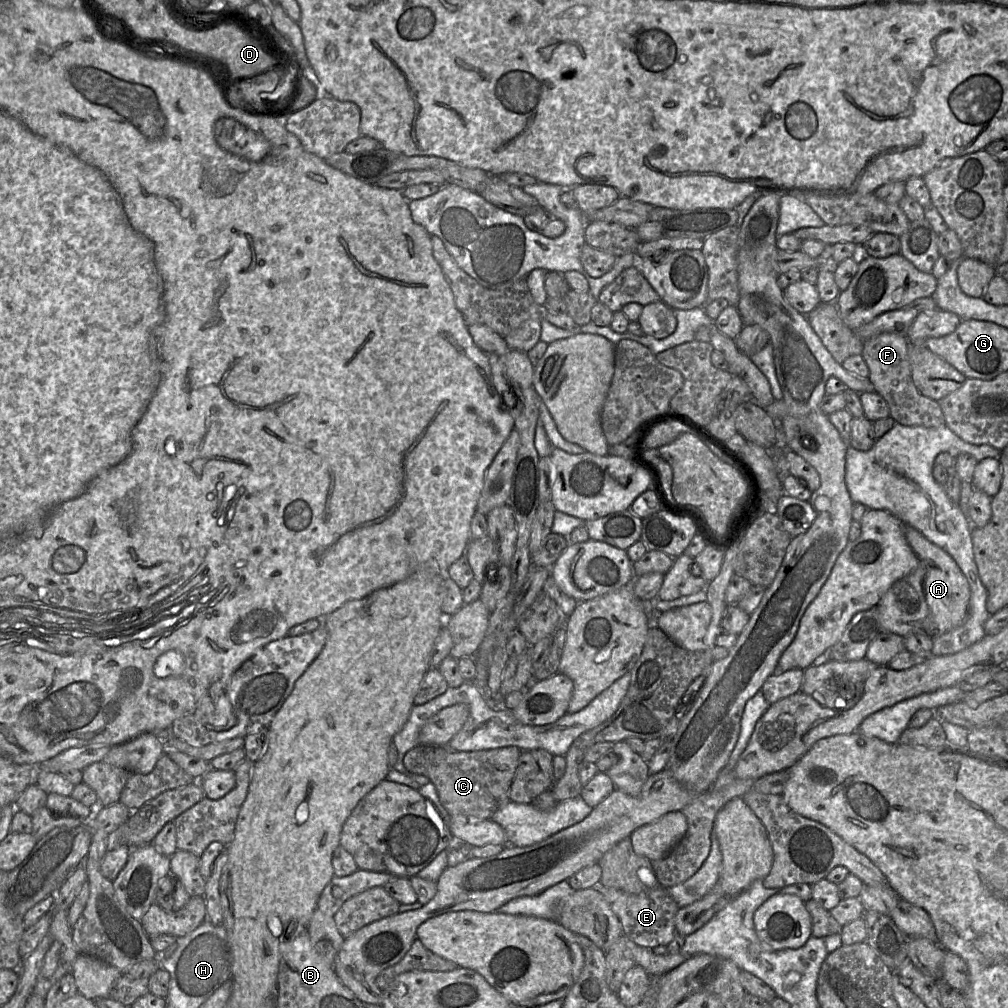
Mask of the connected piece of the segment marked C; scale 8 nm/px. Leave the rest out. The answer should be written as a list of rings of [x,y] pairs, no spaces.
[[[418,745],[405,754],[403,763],[409,771],[430,780],[450,816],[463,815],[485,820],[491,819],[499,809],[511,802],[509,790],[520,754],[521,750],[514,746],[458,752],[448,746]]]

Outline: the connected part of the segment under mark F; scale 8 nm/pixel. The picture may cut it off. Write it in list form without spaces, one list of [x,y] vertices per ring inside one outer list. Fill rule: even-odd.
[[[884,332],[863,342],[862,356],[869,368],[868,379],[874,391],[881,395],[890,409],[890,417],[904,426],[937,428],[945,425],[939,403],[922,395],[916,388],[908,357],[908,339],[905,334]]]

